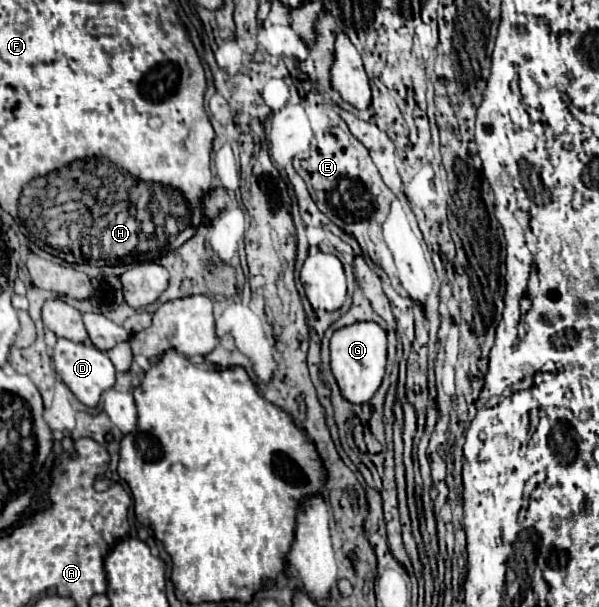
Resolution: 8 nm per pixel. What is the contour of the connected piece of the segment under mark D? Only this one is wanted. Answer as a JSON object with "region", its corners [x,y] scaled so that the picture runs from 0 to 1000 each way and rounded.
{"region":[[[95,558],[95,568],[88,572],[88,605],[102,621],[102,628],[119,641],[119,647],[149,674],[162,671],[169,647],[192,634],[192,605],[182,585],[149,565],[122,565],[112,558]]]}

